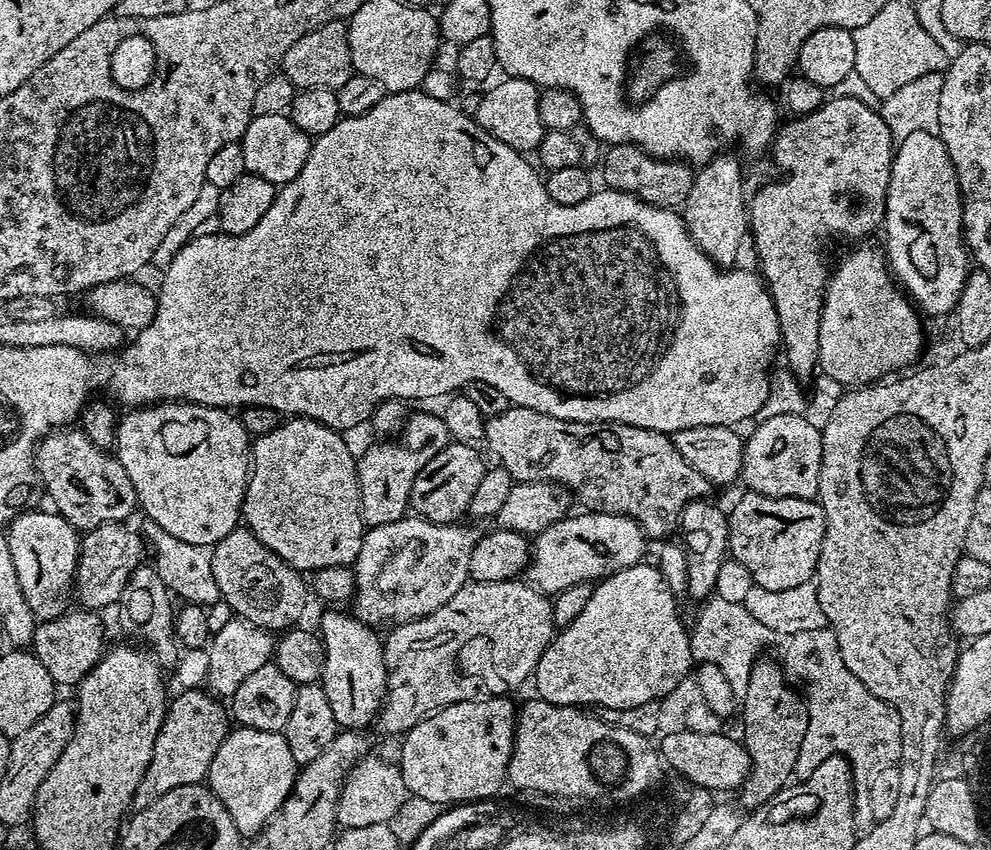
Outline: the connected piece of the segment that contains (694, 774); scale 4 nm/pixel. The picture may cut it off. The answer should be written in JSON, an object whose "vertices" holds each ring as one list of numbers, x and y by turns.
{"vertices":[[688,731,680,733,666,733,659,737,658,752,663,763,668,764,684,780,689,780,689,785,697,788,705,788,710,793,728,792,731,788,739,789,744,779,751,770,751,760,747,756,747,751,741,741,734,735,726,736,723,731,714,734,696,734]]}

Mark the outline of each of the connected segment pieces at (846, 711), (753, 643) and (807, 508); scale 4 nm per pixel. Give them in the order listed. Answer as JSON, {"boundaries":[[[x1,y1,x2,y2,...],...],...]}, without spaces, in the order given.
{"boundaries":[[[831,628,803,630,787,637,786,644,782,669,789,681,804,680,802,696,808,708,808,725,798,751,795,779,805,780,826,758,843,756,852,767,854,826,857,833,869,832,876,819,870,810,868,781,878,770,900,763,902,726,898,714,889,704,870,695,866,686,846,670]],[[713,595,703,603,702,607,704,607,704,610,701,612,694,628,691,627,689,633,693,661,698,664,710,663,717,665,722,670,724,678,728,680,731,690,736,694,742,694,747,688,751,668,763,655,762,650,771,640,774,640,774,634,766,626,763,626,758,619,751,616,744,604,723,601,722,598]],[[745,491,728,518,728,550,731,559,750,570,753,585,766,590,802,586,816,575,818,554,826,530,826,514,816,500,770,498]]]}

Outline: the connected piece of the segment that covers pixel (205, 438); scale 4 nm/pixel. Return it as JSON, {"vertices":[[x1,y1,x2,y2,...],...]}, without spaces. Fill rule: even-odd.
{"vertices":[[187,402,136,406,119,417,114,455,134,482,136,503,147,519,158,522,190,546,213,546,242,520,250,471,250,437,235,411]]}

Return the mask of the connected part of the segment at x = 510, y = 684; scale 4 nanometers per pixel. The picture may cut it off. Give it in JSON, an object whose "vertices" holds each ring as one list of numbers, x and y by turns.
{"vertices":[[520,578,502,582,469,582,454,594,454,598,450,598,450,602,446,602,446,606,438,606,434,614,391,629,382,640,388,691,384,693,378,717,381,730,403,734,419,720,451,704,512,694,527,676,529,679,535,673,538,658,542,658,552,640,552,603,535,584]]}

